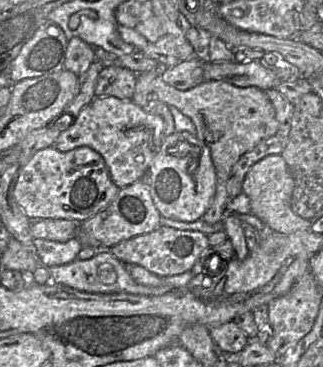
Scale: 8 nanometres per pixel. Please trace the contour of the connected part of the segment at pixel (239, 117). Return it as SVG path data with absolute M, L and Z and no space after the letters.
M157 77L153 81L153 88L159 100L168 106L176 107L181 113L191 119L196 128L195 136L210 149L211 159L216 170L217 187L210 207L202 219L210 225L221 224L225 214L228 213L227 181L232 167L245 152L278 131L279 123L276 119L275 109L265 92L255 86L237 87L225 81L214 80L204 81L191 89L182 91L168 85L160 77Z

